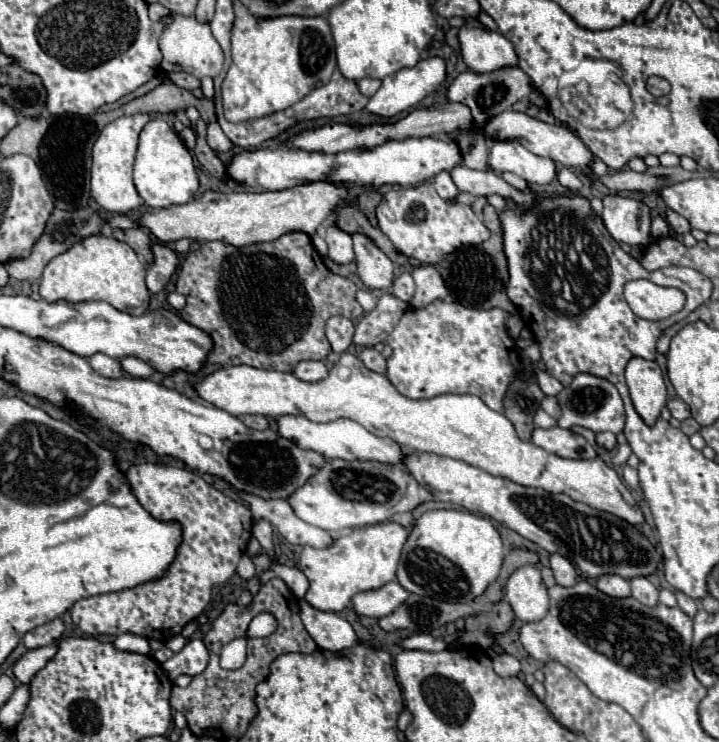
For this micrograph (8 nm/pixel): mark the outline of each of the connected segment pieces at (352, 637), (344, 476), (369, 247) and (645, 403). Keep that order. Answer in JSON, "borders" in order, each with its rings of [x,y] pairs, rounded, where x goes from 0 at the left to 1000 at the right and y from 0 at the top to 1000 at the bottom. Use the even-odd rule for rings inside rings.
{"borders":[[[[417,809],[417,833],[428,854],[448,876],[470,879],[498,865],[498,857],[492,854],[490,844],[465,825],[442,825],[439,819],[431,819],[431,814]]],[[[453,620],[409,668],[401,668],[401,679],[414,698],[456,717],[529,706],[542,701],[551,690],[567,690],[592,674],[601,674],[601,666],[590,660],[562,628],[515,620]]],[[[492,313],[492,340],[498,356],[498,372],[515,391],[540,391],[548,375],[545,350],[506,315]]],[[[887,480],[876,482],[871,491],[871,515],[885,555],[898,571],[910,571],[918,553],[926,547],[926,518],[918,493]]]]}

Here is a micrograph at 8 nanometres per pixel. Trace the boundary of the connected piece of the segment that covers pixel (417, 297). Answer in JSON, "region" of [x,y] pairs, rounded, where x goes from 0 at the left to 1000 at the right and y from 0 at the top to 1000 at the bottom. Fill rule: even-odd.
{"region":[[[604,358],[576,361],[573,372],[576,372],[576,380],[579,380],[579,396],[573,402],[573,410],[579,415],[587,415],[587,412],[592,412],[604,404],[615,404],[615,402],[623,399],[618,377]]]}

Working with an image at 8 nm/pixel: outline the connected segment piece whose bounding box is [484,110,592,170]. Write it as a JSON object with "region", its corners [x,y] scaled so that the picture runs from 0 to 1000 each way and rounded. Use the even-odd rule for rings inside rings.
{"region":[[[704,148],[693,156],[684,156],[673,170],[673,183],[684,186],[684,189],[720,189],[737,205],[743,205],[748,210],[762,210],[771,218],[779,218],[779,221],[793,224],[793,226],[818,229],[818,224],[823,218],[823,205],[812,197],[812,191],[804,183],[784,175],[779,167],[759,167],[748,159],[740,159],[740,156],[729,154],[729,151]]]}

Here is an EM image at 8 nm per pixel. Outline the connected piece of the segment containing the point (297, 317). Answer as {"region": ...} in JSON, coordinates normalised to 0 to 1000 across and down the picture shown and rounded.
{"region":[[[401,313],[401,315],[389,318],[387,323],[364,326],[364,329],[350,329],[350,332],[339,332],[339,334],[325,334],[325,332],[320,332],[320,329],[312,329],[312,326],[287,326],[287,329],[278,329],[278,334],[275,334],[275,337],[261,340],[261,345],[259,345],[259,350],[256,350],[253,361],[250,361],[250,369],[248,369],[248,380],[245,380],[245,394],[256,396],[256,399],[259,399],[259,404],[261,404],[261,410],[250,418],[250,429],[253,429],[253,431],[259,431],[259,434],[264,434],[264,437],[270,437],[270,439],[275,439],[275,442],[281,442],[281,445],[284,445],[284,447],[289,447],[289,450],[295,453],[295,458],[298,458],[298,472],[292,474],[289,488],[295,488],[295,491],[306,491],[306,493],[331,493],[331,491],[342,491],[342,493],[350,493],[350,496],[370,496],[370,499],[389,499],[389,501],[406,501],[406,499],[409,499],[409,493],[412,493],[414,488],[420,488],[420,485],[451,485],[451,482],[462,474],[459,461],[453,458],[453,450],[451,450],[451,437],[453,437],[453,431],[456,431],[456,429],[462,429],[462,426],[467,426],[467,423],[481,426],[484,431],[490,431],[494,447],[495,435],[506,423],[509,423],[509,418],[503,418],[503,412],[501,412],[501,410],[498,410],[498,404],[495,404],[495,394],[501,394],[501,391],[503,389],[497,388],[495,383],[492,383],[490,377],[484,377],[484,375],[478,375],[478,372],[470,372],[470,369],[462,369],[462,367],[456,367],[451,358],[439,356],[439,350],[437,350],[437,334],[434,334],[431,318],[426,318],[423,313]]]}

